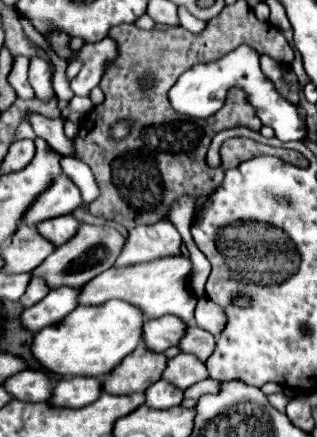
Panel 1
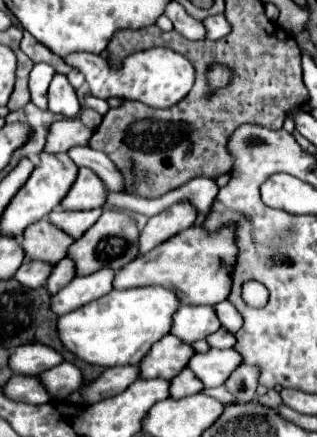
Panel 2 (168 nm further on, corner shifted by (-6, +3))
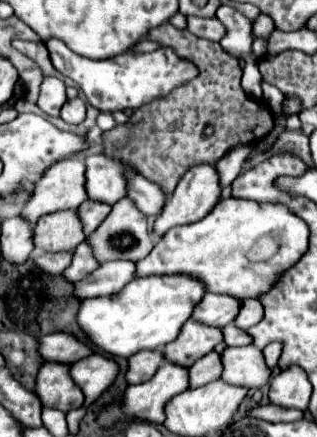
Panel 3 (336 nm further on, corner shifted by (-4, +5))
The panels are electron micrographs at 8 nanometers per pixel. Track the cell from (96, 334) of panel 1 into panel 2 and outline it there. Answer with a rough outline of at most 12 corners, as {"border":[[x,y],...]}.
{"border":[[160,285],[66,313],[58,335],[86,363],[138,365],[170,333]]}

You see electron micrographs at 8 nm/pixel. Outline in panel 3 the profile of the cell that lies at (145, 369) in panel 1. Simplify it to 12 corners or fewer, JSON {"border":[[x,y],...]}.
{"border":[[188,319],[164,345],[166,361],[190,367],[222,341],[222,331]]}

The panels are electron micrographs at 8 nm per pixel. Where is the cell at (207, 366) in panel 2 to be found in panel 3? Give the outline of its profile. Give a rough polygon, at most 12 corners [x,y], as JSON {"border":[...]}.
{"border":[[252,345],[226,347],[220,379],[252,389],[270,369]]}

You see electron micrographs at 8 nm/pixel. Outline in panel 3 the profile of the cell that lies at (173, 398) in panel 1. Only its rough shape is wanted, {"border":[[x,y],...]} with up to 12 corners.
{"border":[[210,351],[190,369],[190,389],[222,373],[220,355]]}

